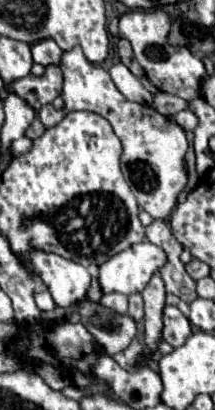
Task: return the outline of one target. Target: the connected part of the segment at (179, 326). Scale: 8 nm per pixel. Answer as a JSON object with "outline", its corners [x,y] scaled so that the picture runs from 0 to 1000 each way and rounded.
{"outline":[[[805,744],[767,749],[758,793],[767,793],[758,798],[758,827],[805,846],[842,846],[870,832],[870,822],[898,812],[879,778]]]}

